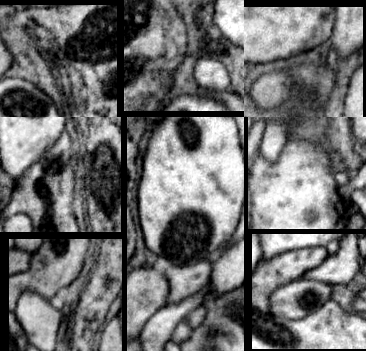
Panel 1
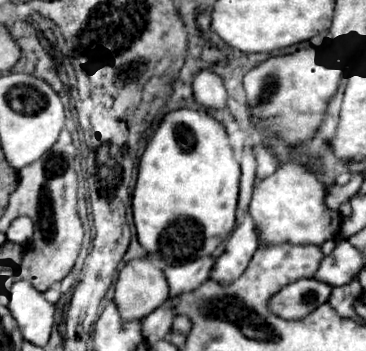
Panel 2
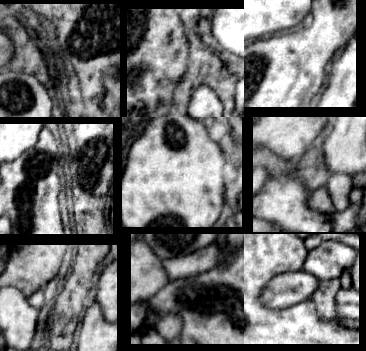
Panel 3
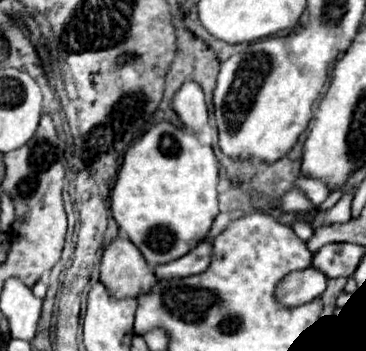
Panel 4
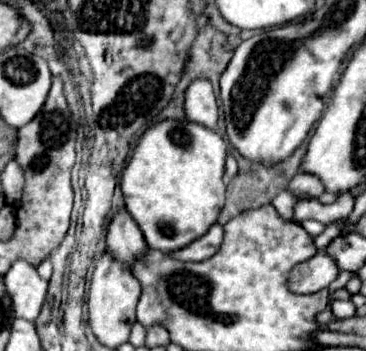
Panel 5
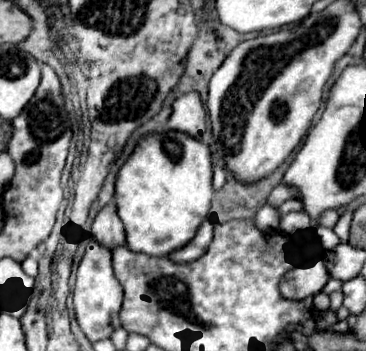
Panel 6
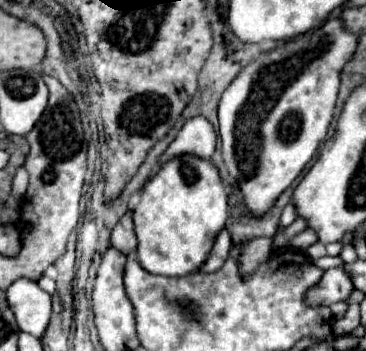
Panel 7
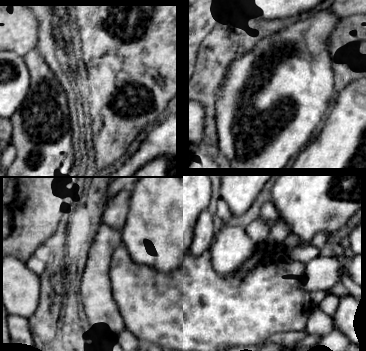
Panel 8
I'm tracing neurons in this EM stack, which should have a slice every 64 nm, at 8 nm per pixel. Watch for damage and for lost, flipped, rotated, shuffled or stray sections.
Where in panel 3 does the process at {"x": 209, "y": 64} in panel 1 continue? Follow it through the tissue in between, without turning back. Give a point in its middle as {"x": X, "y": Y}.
{"x": 205, "y": 108}

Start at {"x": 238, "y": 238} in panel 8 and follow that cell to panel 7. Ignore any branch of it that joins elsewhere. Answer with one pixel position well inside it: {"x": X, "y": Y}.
{"x": 256, "y": 251}

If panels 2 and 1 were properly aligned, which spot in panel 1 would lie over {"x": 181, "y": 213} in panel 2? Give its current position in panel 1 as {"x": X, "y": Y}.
{"x": 187, "y": 214}

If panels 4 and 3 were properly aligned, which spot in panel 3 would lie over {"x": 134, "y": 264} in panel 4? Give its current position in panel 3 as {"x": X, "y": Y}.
{"x": 148, "y": 259}

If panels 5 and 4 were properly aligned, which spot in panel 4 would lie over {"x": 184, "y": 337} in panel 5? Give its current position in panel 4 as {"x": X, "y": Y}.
{"x": 182, "y": 350}

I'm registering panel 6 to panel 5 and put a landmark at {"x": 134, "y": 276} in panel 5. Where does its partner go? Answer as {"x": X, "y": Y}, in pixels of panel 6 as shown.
{"x": 118, "y": 276}

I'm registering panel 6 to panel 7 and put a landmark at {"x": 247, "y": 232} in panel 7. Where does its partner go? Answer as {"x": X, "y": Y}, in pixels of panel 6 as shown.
{"x": 232, "y": 218}

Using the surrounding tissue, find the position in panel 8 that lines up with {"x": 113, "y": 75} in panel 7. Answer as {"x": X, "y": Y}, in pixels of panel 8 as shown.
{"x": 97, "y": 63}

